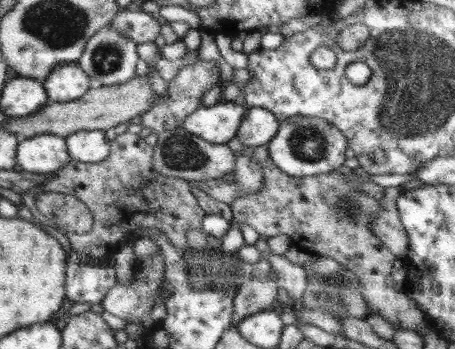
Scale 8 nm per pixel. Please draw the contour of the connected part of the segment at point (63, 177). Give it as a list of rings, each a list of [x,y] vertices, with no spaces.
[[[126,132],[117,136],[115,140],[112,140],[111,156],[106,160],[89,164],[72,159],[72,162],[69,162],[66,166],[63,166],[62,169],[58,169],[53,173],[53,177],[49,181],[33,186],[26,192],[23,192],[21,194],[21,204],[24,204],[24,206],[30,210],[32,216],[34,216],[34,222],[38,224],[38,222],[46,222],[43,214],[35,205],[36,197],[42,193],[62,193],[72,195],[78,200],[81,200],[93,214],[93,225],[88,232],[82,233],[81,235],[76,233],[69,234],[66,237],[67,244],[71,249],[89,254],[92,259],[98,263],[104,262],[106,257],[112,262],[113,257],[126,240],[131,240],[131,238],[134,238],[134,240],[138,238],[149,238],[149,232],[147,231],[149,228],[157,228],[159,232],[163,232],[163,234],[167,236],[167,240],[169,240],[172,246],[184,251],[188,245],[187,230],[202,230],[201,224],[203,223],[203,219],[208,215],[200,208],[198,200],[196,200],[196,197],[192,194],[192,189],[202,190],[202,192],[205,192],[210,198],[230,204],[245,194],[259,190],[262,178],[263,172],[261,166],[252,158],[242,154],[236,159],[234,176],[232,176],[230,182],[221,178],[187,181],[174,177],[165,177],[163,174],[157,173],[154,168],[153,146],[145,143],[144,139],[140,139],[138,135]]]

